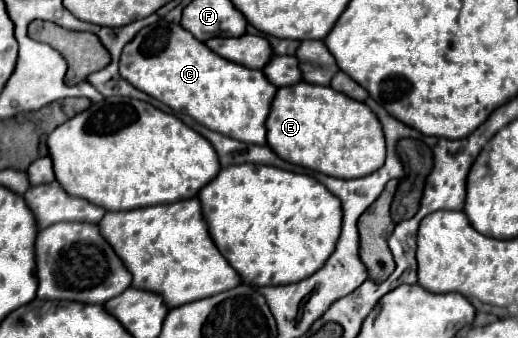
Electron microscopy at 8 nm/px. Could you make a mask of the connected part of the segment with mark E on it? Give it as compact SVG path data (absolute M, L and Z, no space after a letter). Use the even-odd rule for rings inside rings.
M309 82L277 90L267 118L267 142L283 160L335 178L361 178L385 162L385 134L375 112L331 86Z

